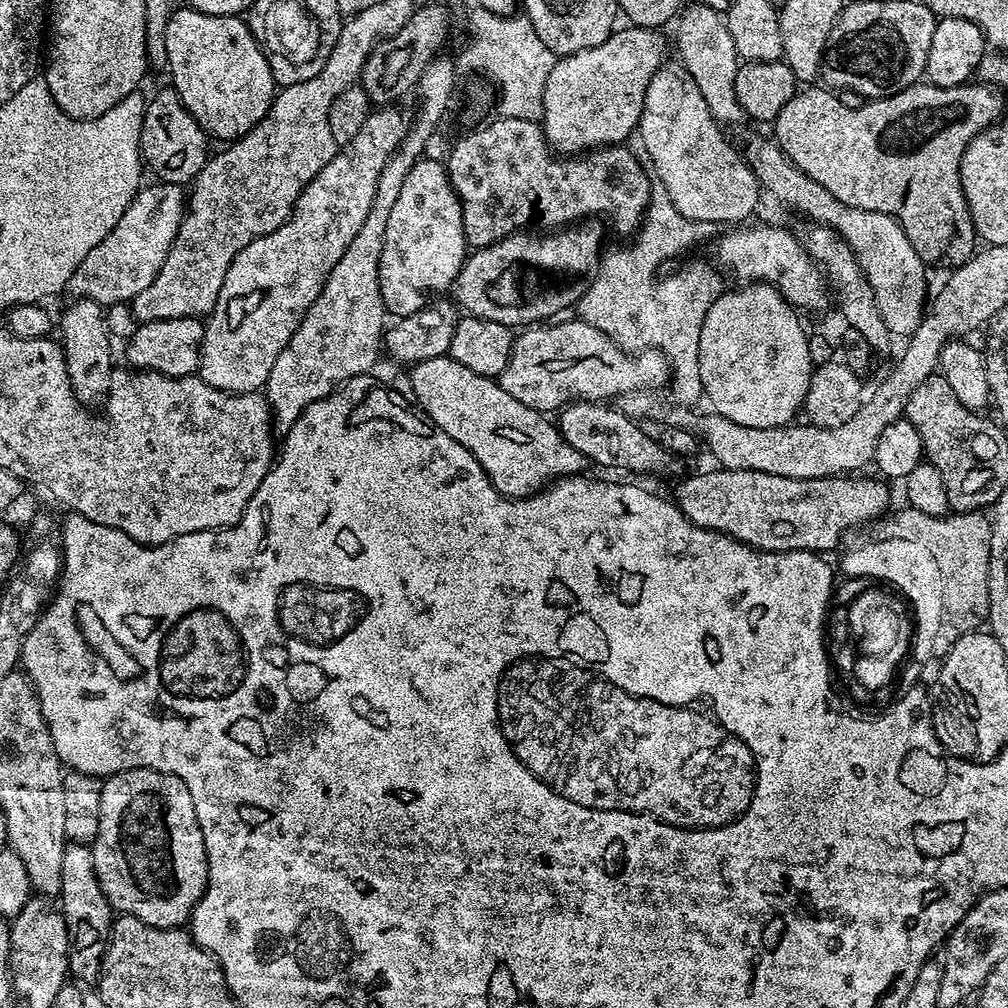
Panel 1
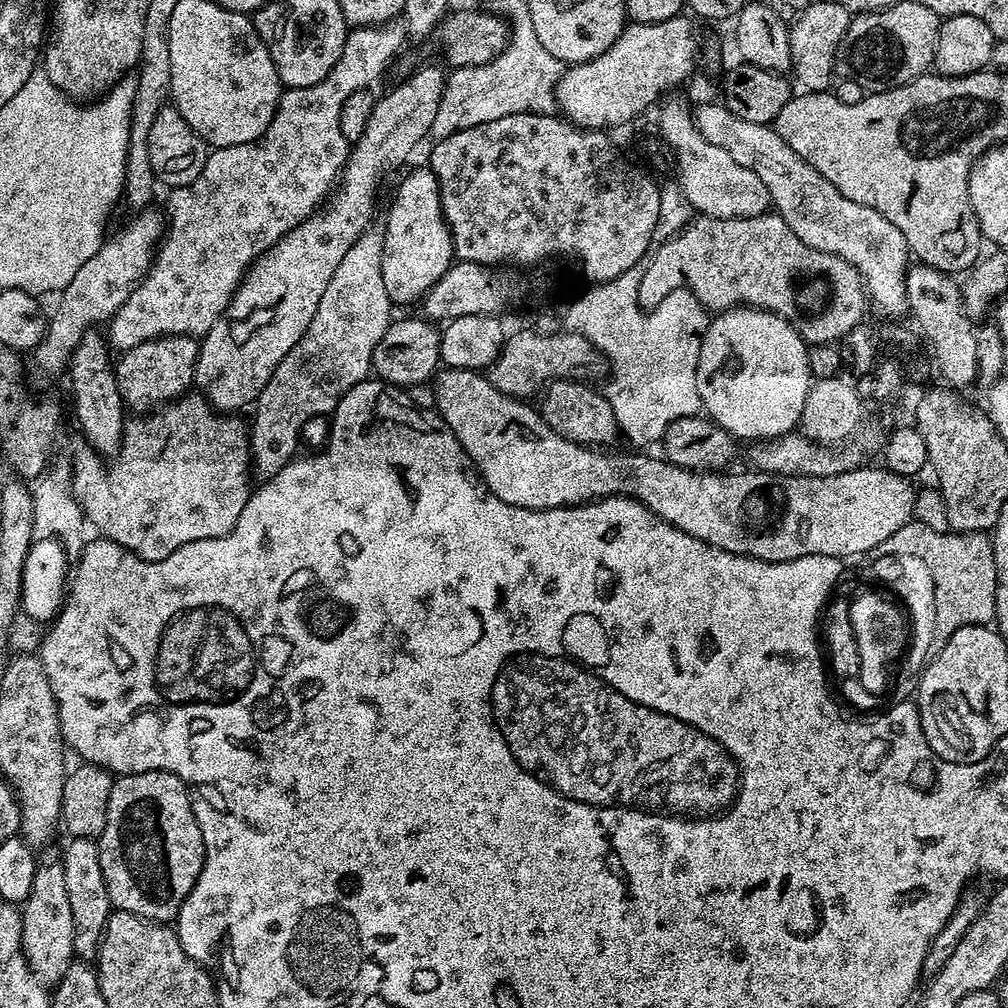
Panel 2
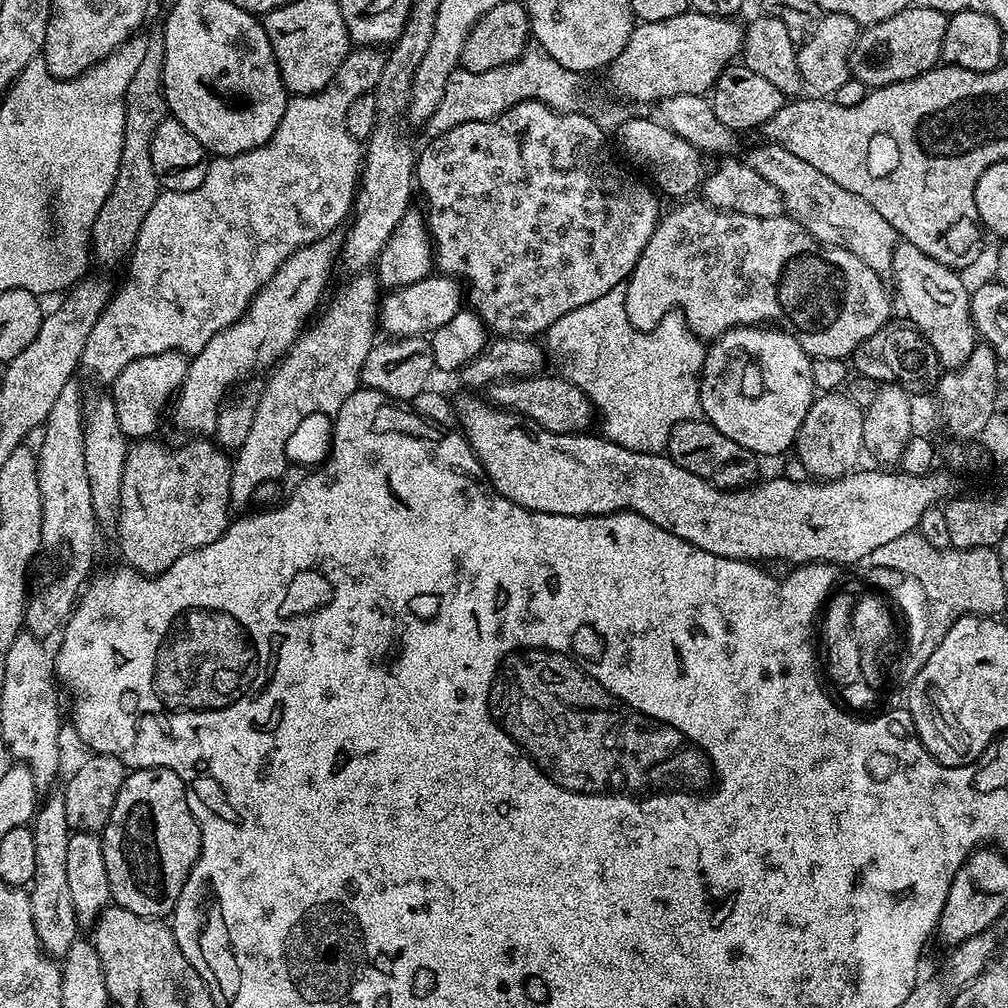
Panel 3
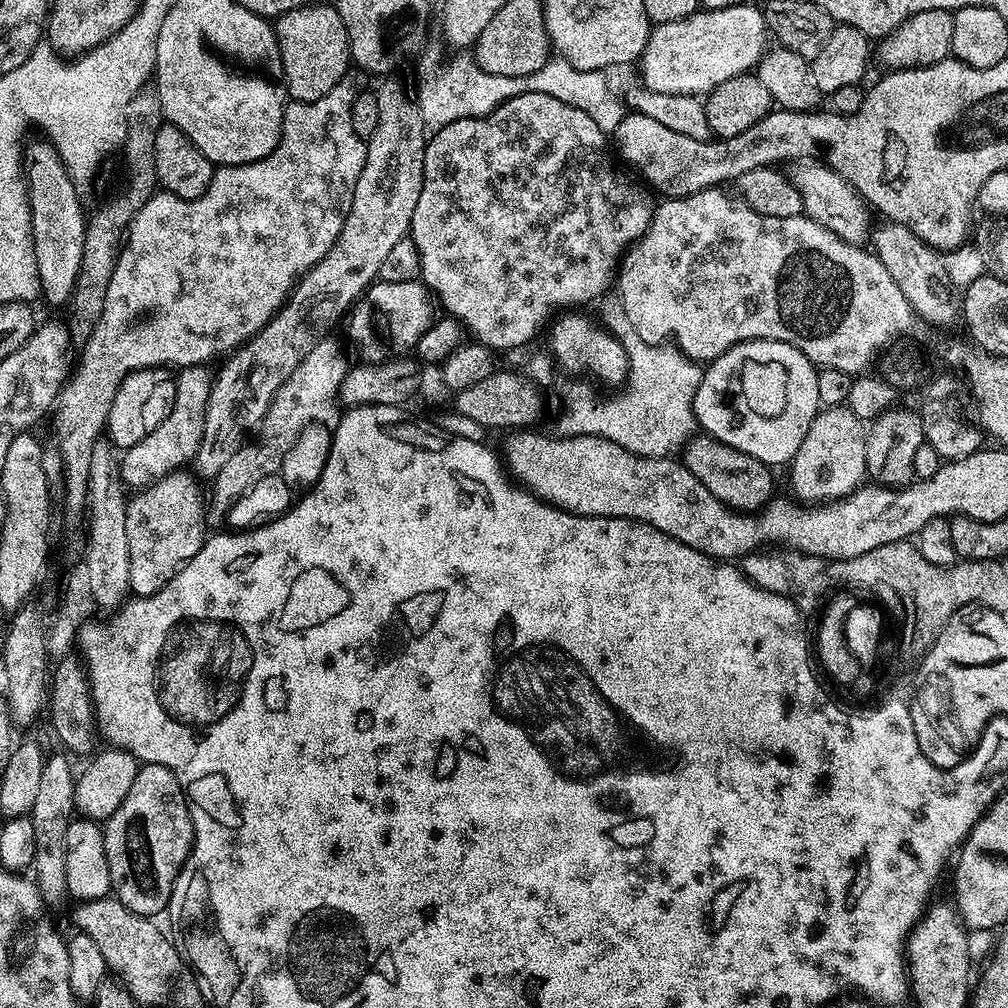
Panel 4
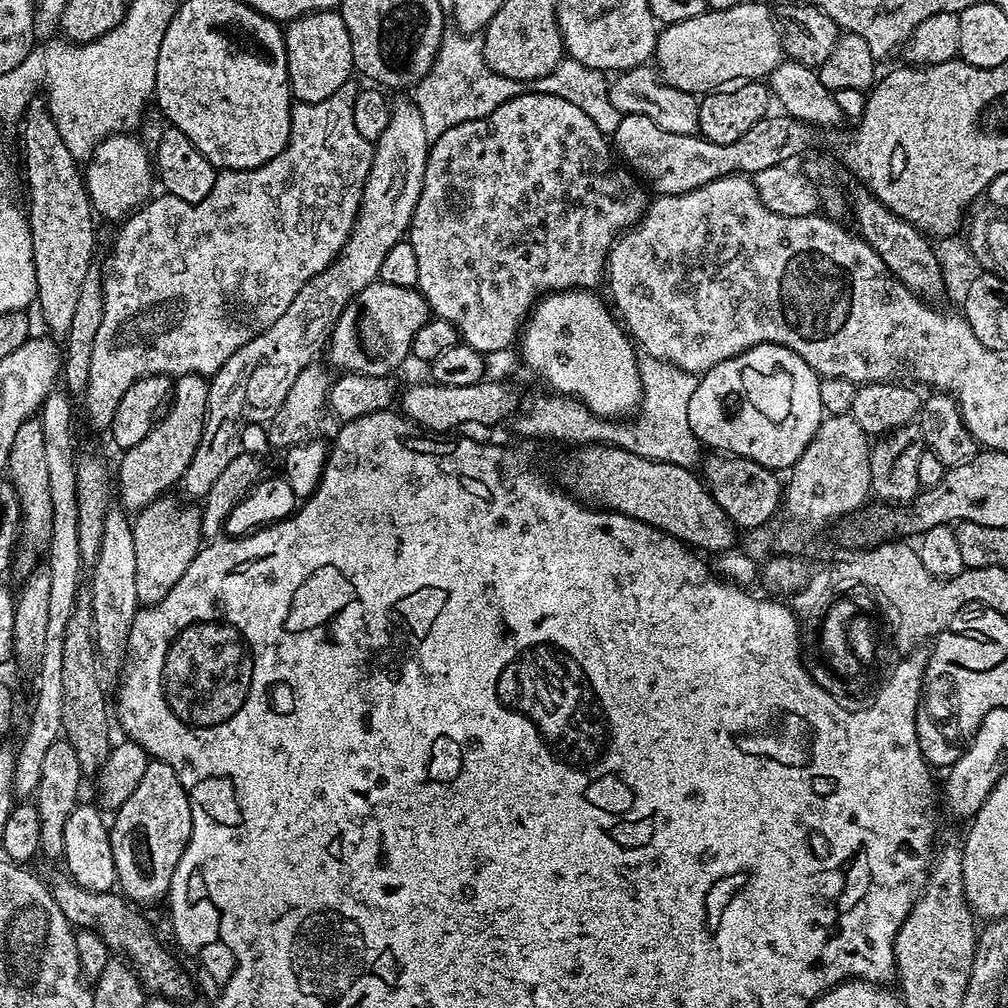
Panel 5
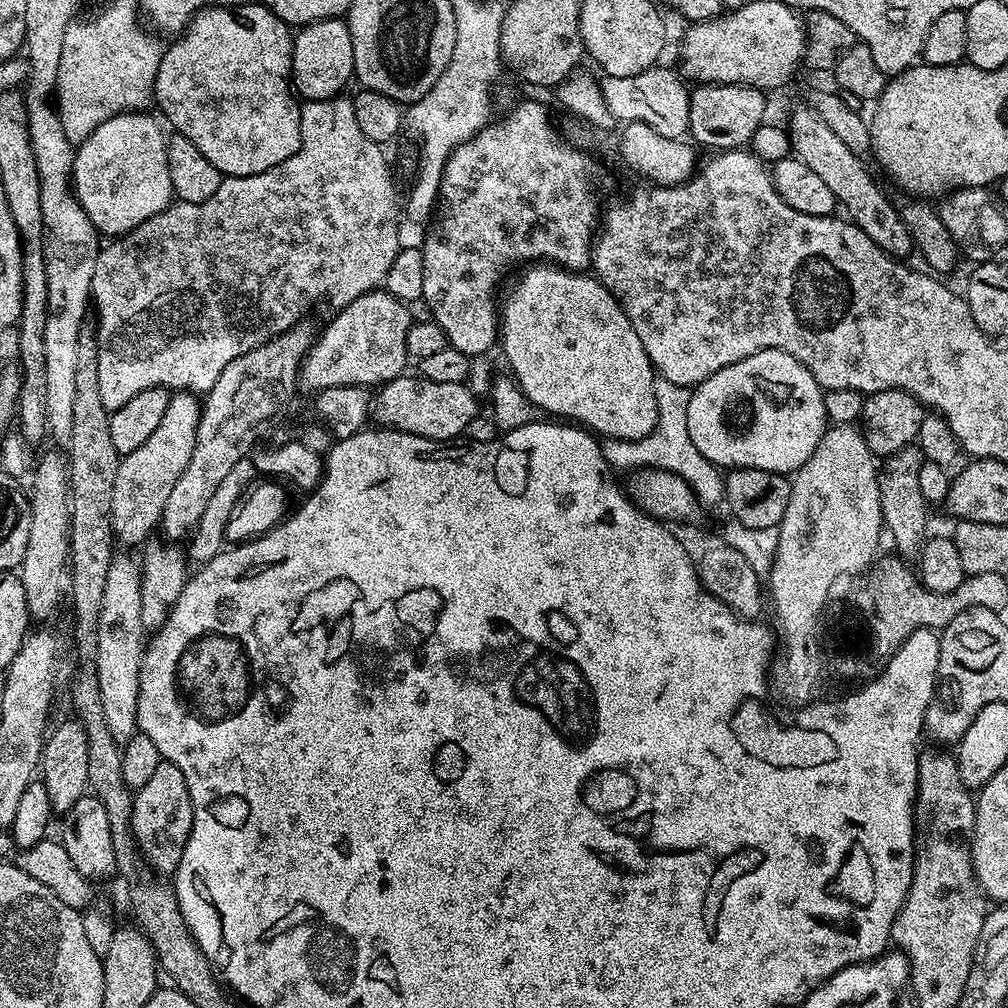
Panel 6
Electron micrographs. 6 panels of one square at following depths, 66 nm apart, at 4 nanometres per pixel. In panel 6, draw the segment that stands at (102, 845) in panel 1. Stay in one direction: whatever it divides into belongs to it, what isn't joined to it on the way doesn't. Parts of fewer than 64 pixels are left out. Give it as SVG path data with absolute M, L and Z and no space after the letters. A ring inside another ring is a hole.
M161 759L158 770L150 777L146 786L135 789L132 797L132 833L141 857L146 861L153 873L175 873L188 835L192 833L192 799L186 786L186 778L182 778L182 770L169 760Z

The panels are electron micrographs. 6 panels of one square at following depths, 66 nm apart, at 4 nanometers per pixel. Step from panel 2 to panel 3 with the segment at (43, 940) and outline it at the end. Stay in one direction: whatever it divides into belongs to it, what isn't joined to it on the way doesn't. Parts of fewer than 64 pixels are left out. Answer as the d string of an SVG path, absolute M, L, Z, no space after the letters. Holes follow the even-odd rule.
M56 794L45 804L43 801L30 827L34 834L34 878L30 885L34 930L44 951L53 958L62 958L78 938L74 902L70 902L70 885L66 882L66 842L70 829L63 795Z

